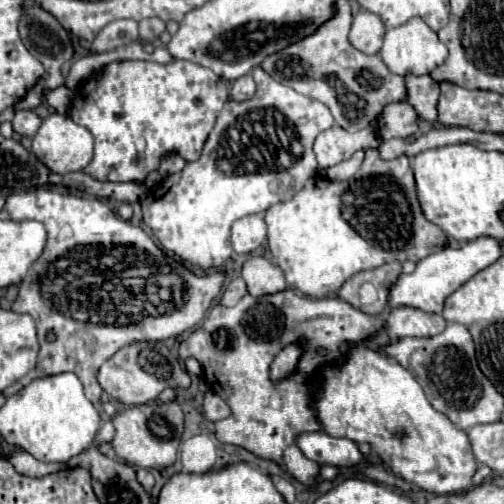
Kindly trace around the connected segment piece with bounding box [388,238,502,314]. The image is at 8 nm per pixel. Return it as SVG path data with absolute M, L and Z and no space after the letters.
M476 238L472 242L462 244L460 248L444 248L436 254L430 254L428 258L420 260L416 264L416 270L412 274L400 274L396 282L390 288L388 294L388 308L398 308L398 306L410 306L418 308L422 312L442 312L444 298L458 290L468 278L472 278L476 272L484 270L492 262L496 262L502 256L500 242L494 238Z

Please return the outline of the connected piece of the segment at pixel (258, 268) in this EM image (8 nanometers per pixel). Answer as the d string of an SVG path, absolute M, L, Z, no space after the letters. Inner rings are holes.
M250 256L244 262L242 278L252 296L276 294L280 290L286 290L286 280L282 270L262 256Z

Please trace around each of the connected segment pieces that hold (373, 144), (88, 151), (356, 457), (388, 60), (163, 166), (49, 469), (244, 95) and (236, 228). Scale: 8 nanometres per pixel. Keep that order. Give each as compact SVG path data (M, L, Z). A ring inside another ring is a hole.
M334 126L332 130L324 130L322 134L318 134L314 142L314 154L320 168L326 170L330 166L340 164L342 160L348 160L360 148L378 148L380 144L382 138L372 126L354 134L346 132L340 126Z
M50 114L44 118L40 130L36 132L32 140L32 152L56 174L66 174L66 172L78 172L84 170L94 156L94 138L88 128L72 122L72 118L66 118L62 114Z
M324 430L302 432L296 436L296 444L306 458L318 462L320 466L354 466L366 458L360 454L356 442L348 438L334 438Z
M412 18L402 26L388 28L384 36L384 44L380 48L380 58L388 66L392 74L430 74L436 66L440 66L448 58L448 48L438 40L438 34L426 26L420 18Z
M168 154L168 156L164 156L162 162L160 162L160 172L162 172L162 176L168 176L168 174L172 174L172 172L180 172L184 166L186 166L186 160L184 160L182 156L178 156L178 154Z
M14 452L8 460L16 468L16 472L30 476L30 478L42 478L42 476L48 476L48 474L54 474L54 472L66 468L56 462L40 462L36 458L32 458L28 452Z
M246 74L246 76L242 76L242 78L238 78L238 80L234 82L230 94L232 94L234 100L242 102L242 100L252 98L254 92L256 92L256 82L254 82L254 78L252 78L250 74Z
M250 214L232 224L232 248L236 254L254 252L266 238L264 214Z

